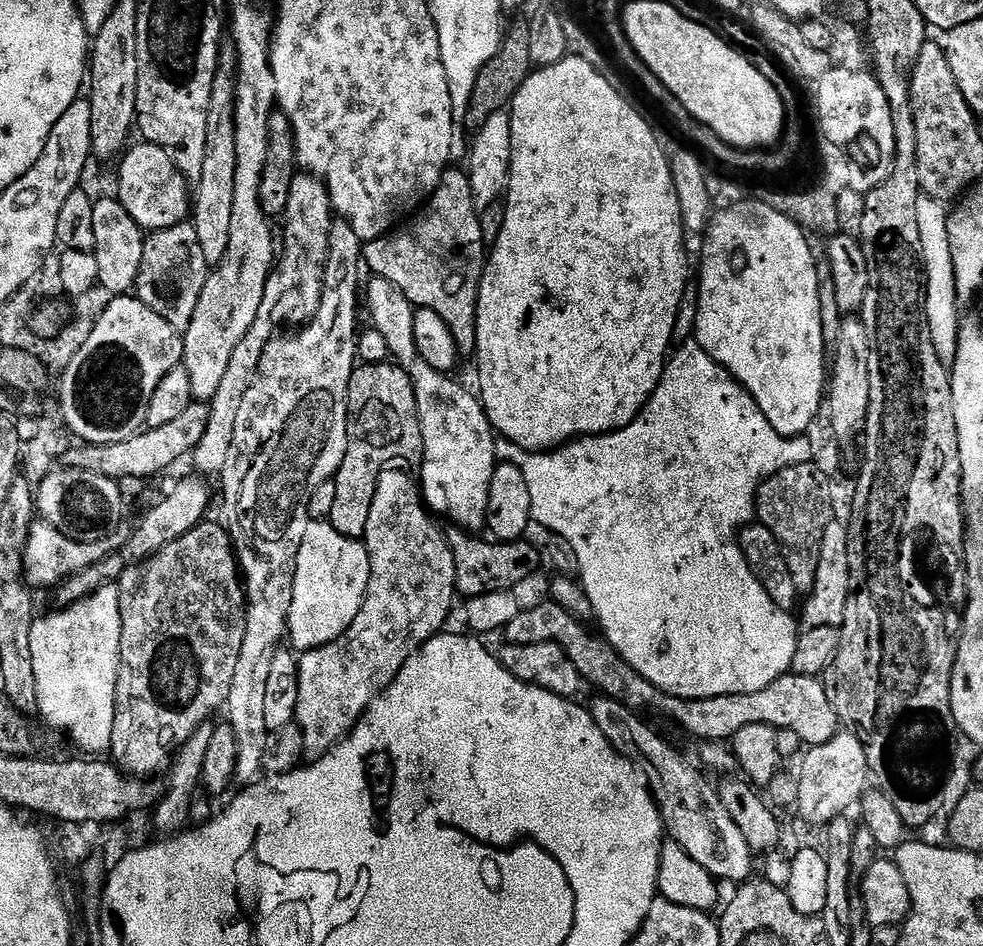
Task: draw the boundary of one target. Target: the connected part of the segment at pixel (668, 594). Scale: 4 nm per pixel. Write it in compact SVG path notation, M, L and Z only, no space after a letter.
M689 342L679 345L671 353L670 359L665 363L664 372L660 375L658 386L654 390L654 394L646 402L646 406L642 411L627 424L625 428L620 428L616 432L605 432L602 436L581 436L561 447L553 448L550 452L528 452L525 448L519 448L514 442L500 438L496 442L496 459L497 461L513 464L518 466L518 470L522 470L522 478L526 478L526 486L530 490L530 506L532 507L532 519L538 525L548 528L549 533L558 534L562 538L566 538L572 542L574 546L574 554L578 554L578 573L579 583L584 586L584 593L590 598L590 606L592 607L592 616L594 620L600 623L599 631L602 633L608 645L618 653L627 664L633 668L638 674L642 674L642 678L646 678L646 682L650 682L658 690L662 690L671 696L677 696L683 700L697 700L698 698L718 698L718 694L754 694L754 690L763 690L765 686L770 686L778 678L789 675L792 672L792 663L794 662L794 646L796 645L796 637L798 635L798 627L796 628L795 615L792 612L782 610L778 606L774 606L774 598L770 598L770 594L766 594L766 590L762 586L762 582L758 582L758 578L750 570L750 566L746 562L746 558L742 554L740 545L737 540L738 533L741 528L753 523L756 515L756 491L759 490L760 484L764 480L768 480L780 468L789 468L795 464L806 464L813 459L812 444L808 441L807 435L802 436L783 436L778 434L778 430L774 430L774 426L770 426L770 422L762 414L762 410L754 402L754 398L748 391L737 384L732 379L732 375L724 369L718 362L714 362L714 358L710 358L710 354L706 354L706 350L701 348L695 342Z

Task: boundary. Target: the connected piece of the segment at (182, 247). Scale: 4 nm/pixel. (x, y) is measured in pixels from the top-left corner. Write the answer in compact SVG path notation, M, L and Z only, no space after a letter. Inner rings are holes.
M190 222L170 226L166 230L147 233L142 250L142 266L138 270L135 295L154 314L166 318L173 332L182 334L190 326L190 318L194 318L194 309L198 306L198 298L202 298L202 286L206 286L206 278L210 265L206 262L206 254L202 254L202 242L198 242L198 234Z

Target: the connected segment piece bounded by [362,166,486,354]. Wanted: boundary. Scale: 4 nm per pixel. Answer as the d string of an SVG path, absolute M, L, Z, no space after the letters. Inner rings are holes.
M452 166L445 172L440 179L440 185L423 205L424 216L417 215L409 228L401 227L391 234L367 241L362 248L362 260L367 271L369 268L372 274L382 274L383 279L394 282L394 286L398 286L398 290L402 290L402 294L406 294L406 298L416 308L434 310L434 314L438 314L438 318L442 318L442 322L450 326L457 353L472 354L476 350L476 307L480 283L484 277L486 244L484 248L484 228L480 225L481 213L472 197L467 171L460 169L459 172L458 169L460 168Z

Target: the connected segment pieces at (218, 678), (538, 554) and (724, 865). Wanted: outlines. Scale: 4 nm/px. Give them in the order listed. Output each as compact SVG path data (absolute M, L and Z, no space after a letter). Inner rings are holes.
M201 522L197 528L182 534L174 542L170 542L160 552L160 560L152 564L152 572L148 572L148 580L144 580L144 588L132 596L132 592L124 592L124 608L122 614L122 642L120 643L120 669L118 670L118 686L116 687L116 713L114 714L114 734L112 735L111 759L121 772L127 772L132 778L152 778L160 767L171 761L174 753L188 741L198 730L200 724L207 724L213 719L216 711L223 709L228 702L230 686L234 682L234 670L238 670L238 658L242 654L244 627L248 625L248 609L246 607L246 588L242 583L242 573L238 567L238 556L232 553L233 537L223 523L208 524Z
M454 534L448 536L448 545L454 554L454 566L456 567L456 590L464 598L481 596L482 594L494 594L495 592L507 592L515 589L515 584L528 580L540 568L542 564L542 552L539 547L527 544L527 539L511 541L507 545L508 556L504 553L505 545L500 542L488 540L476 540L472 534Z
M603 694L595 698L597 700L590 704L590 711L598 730L606 734L617 752L631 762L648 785L656 807L660 810L660 817L664 820L667 835L717 881L747 881L753 875L754 853L746 838L742 838L742 830L738 830L730 814L726 814L717 785L711 784L703 776L705 773L695 763L692 765L678 749L671 748L646 721L639 720L644 718L633 709L625 708L621 701L612 700Z

